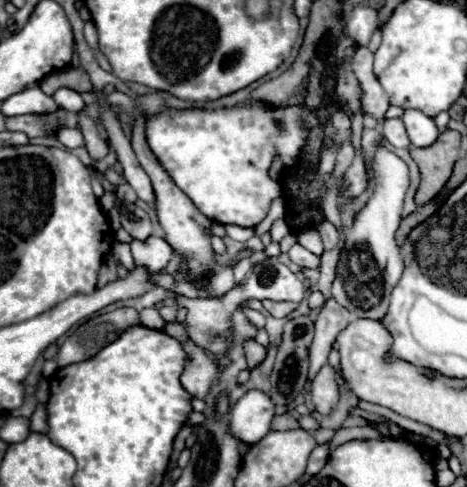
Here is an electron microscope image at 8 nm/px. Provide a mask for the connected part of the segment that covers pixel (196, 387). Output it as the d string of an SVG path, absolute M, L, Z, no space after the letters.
M179 338L183 348L189 354L189 364L181 374L181 384L189 390L195 398L205 398L213 384L219 382L219 368L217 364L189 338Z

